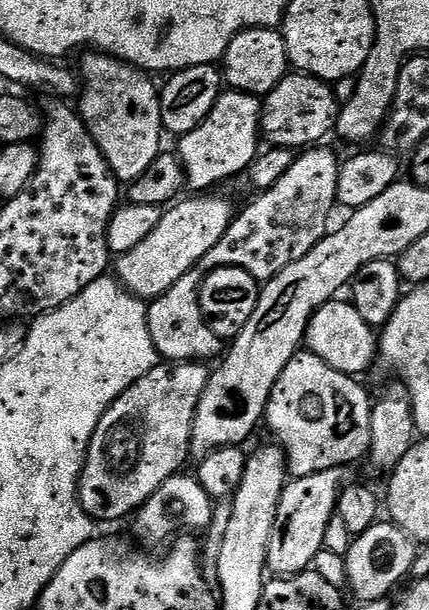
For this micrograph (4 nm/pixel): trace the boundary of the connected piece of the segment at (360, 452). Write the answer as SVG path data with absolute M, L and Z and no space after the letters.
M303 348L285 364L285 372L277 376L277 384L273 384L271 398L267 402L265 426L271 429L274 441L283 450L287 458L287 468L292 479L313 476L317 472L339 470L350 462L359 462L368 457L371 448L371 408L373 398L367 395L358 377L337 372L337 368L329 368L321 356L312 354Z

